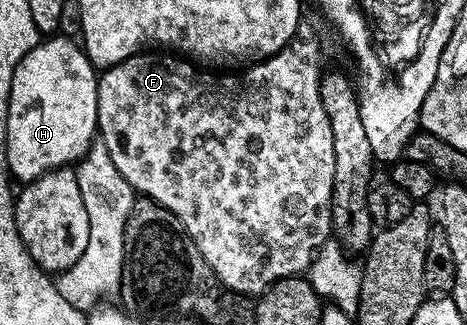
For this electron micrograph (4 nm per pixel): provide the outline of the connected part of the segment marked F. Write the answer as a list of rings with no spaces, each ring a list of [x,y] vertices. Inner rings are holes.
[[[307,18],[300,19],[299,29],[285,47],[266,60],[244,67],[240,76],[214,76],[194,66],[199,67],[190,59],[176,58],[171,54],[140,54],[131,56],[125,62],[117,62],[112,68],[102,69],[97,86],[97,136],[105,150],[109,150],[109,158],[113,158],[117,170],[121,170],[121,178],[125,178],[125,182],[129,182],[140,197],[157,202],[179,219],[182,231],[190,236],[197,250],[201,250],[205,262],[209,262],[219,281],[236,294],[255,298],[278,280],[306,273],[333,232],[333,130],[329,130],[329,118],[325,114],[325,106],[321,106],[319,80],[323,77],[325,65],[319,28]]]

